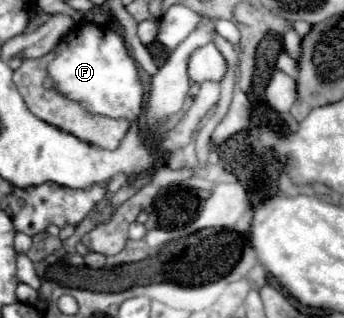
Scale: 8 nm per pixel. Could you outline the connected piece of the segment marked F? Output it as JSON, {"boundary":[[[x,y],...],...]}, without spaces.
{"boundary":[[[79,24],[61,40],[57,52],[57,58],[49,64],[49,74],[55,80],[57,92],[81,102],[91,114],[105,114],[109,118],[125,116],[131,122],[137,120],[143,110],[145,86],[125,40],[117,32],[107,26]]]}

